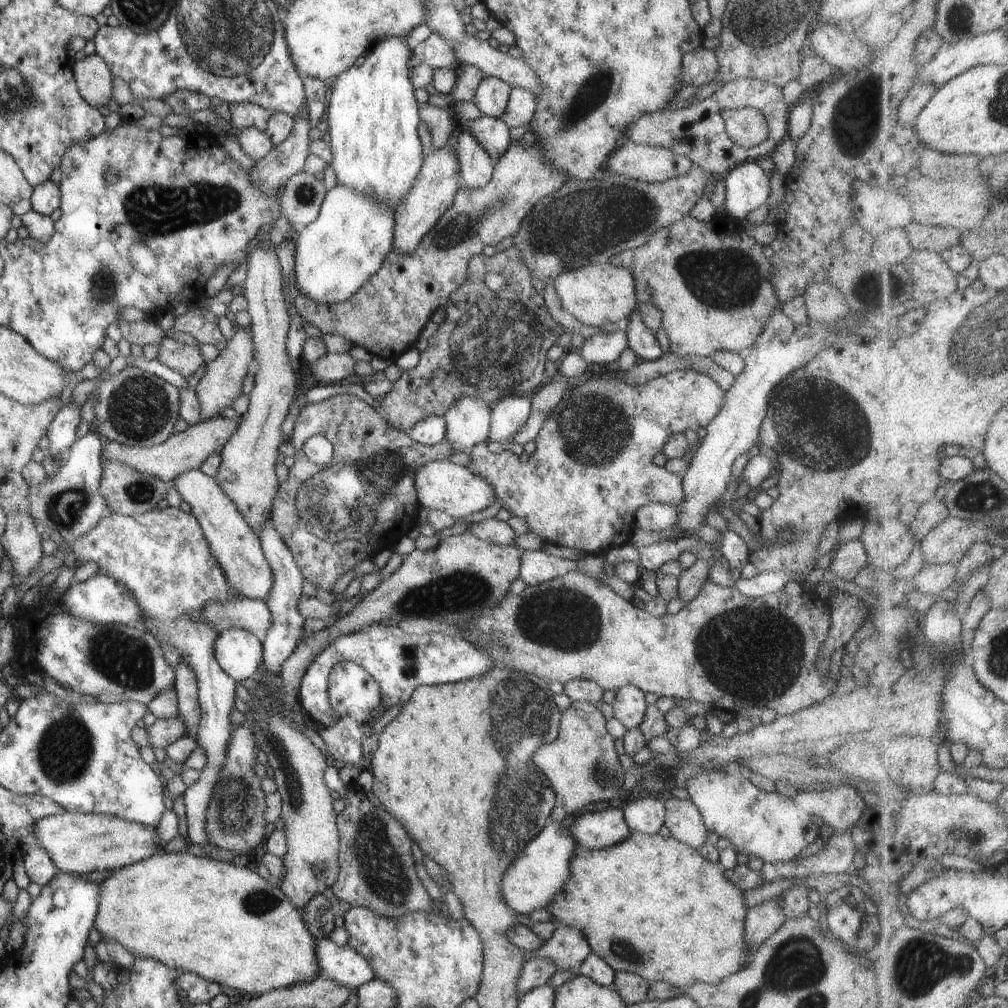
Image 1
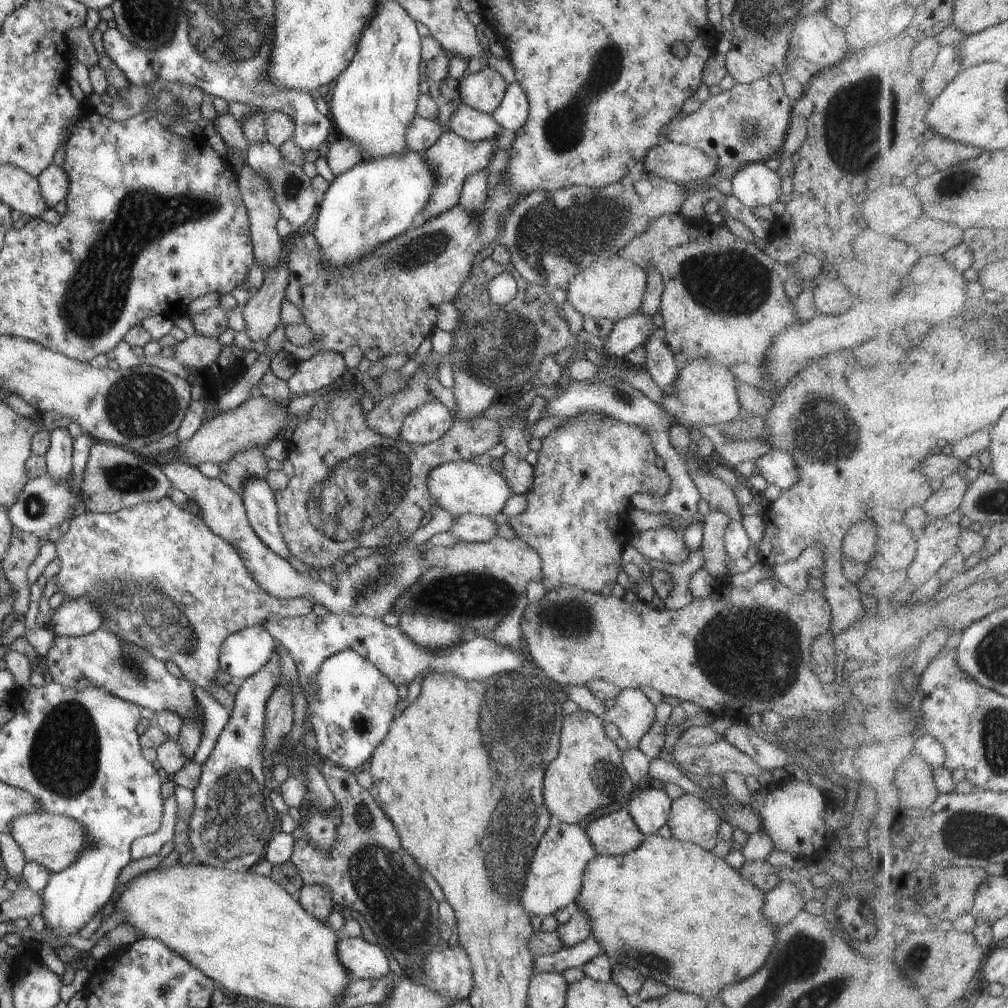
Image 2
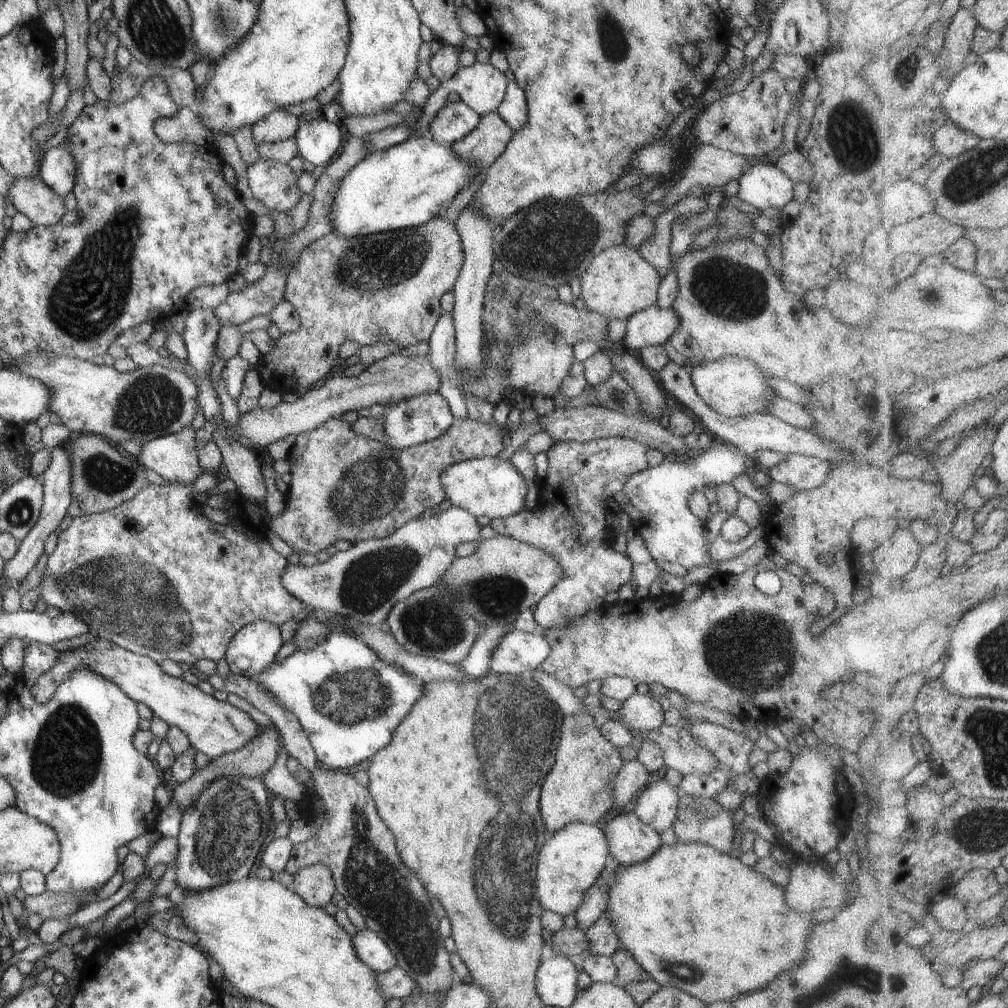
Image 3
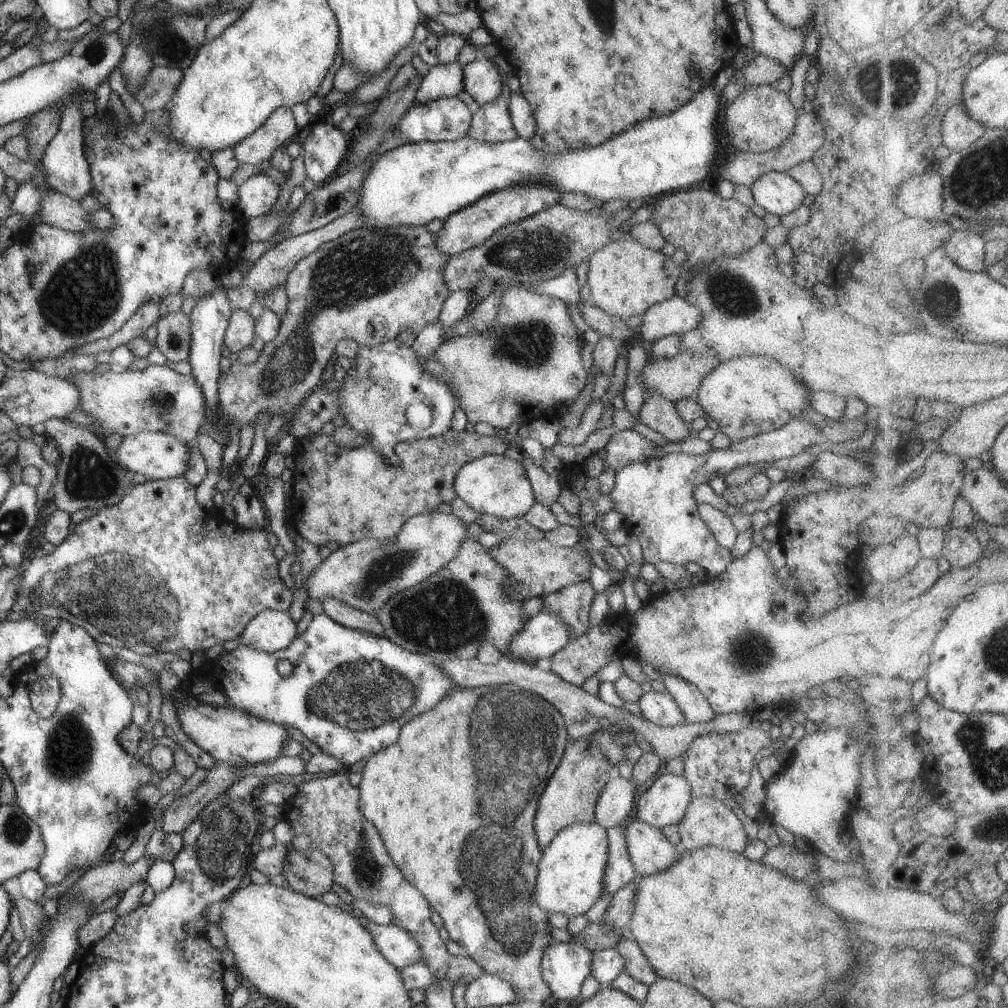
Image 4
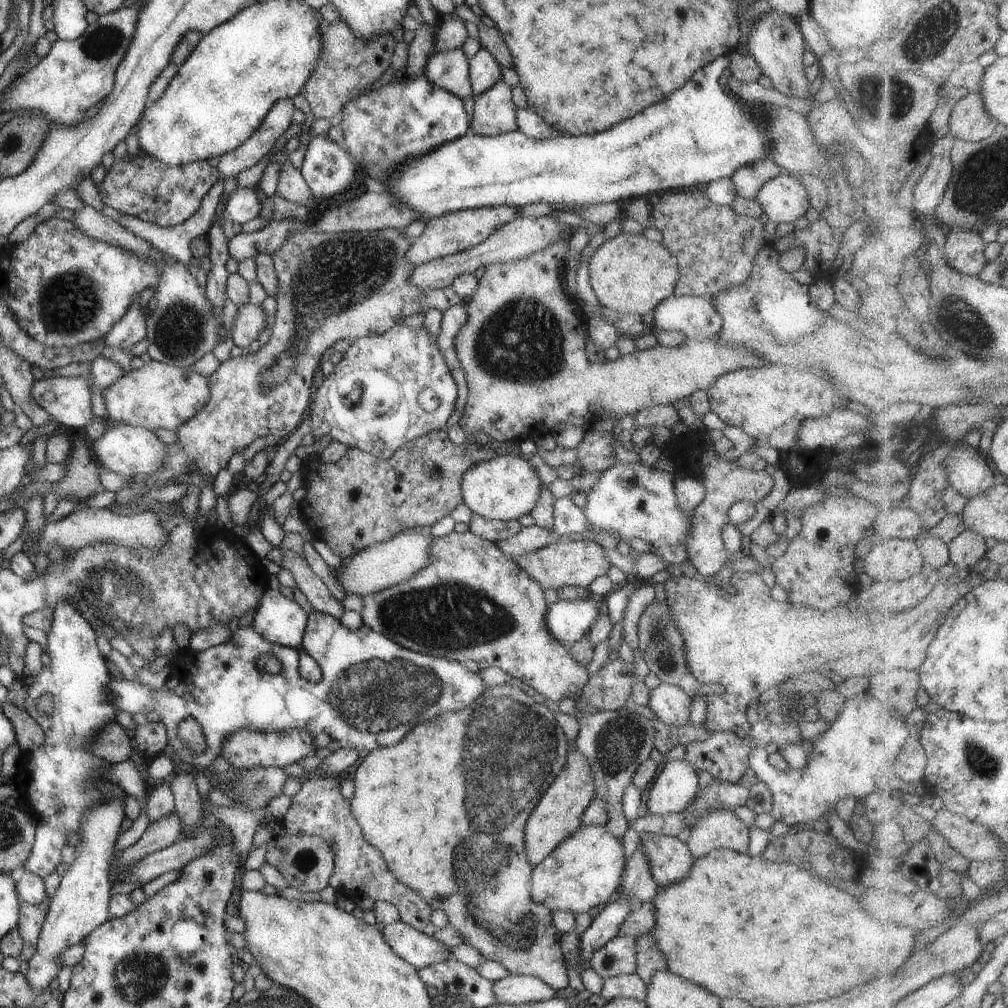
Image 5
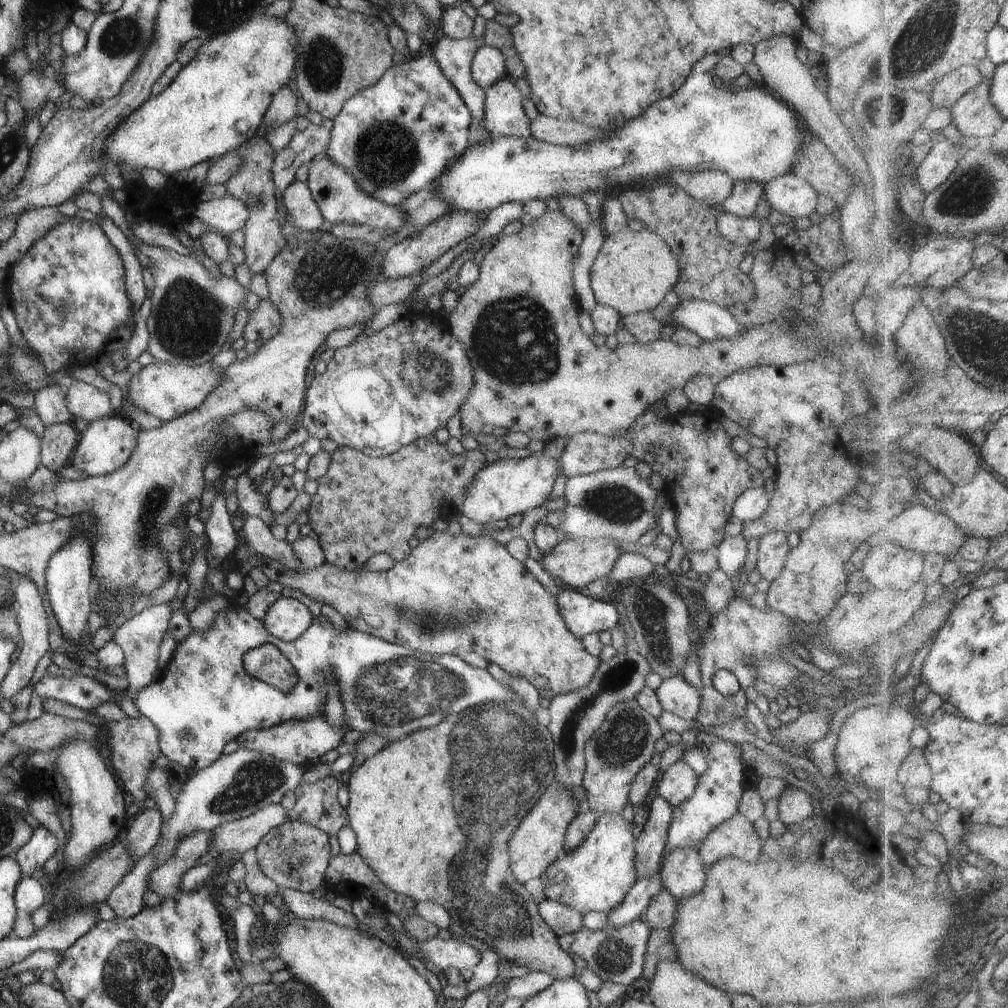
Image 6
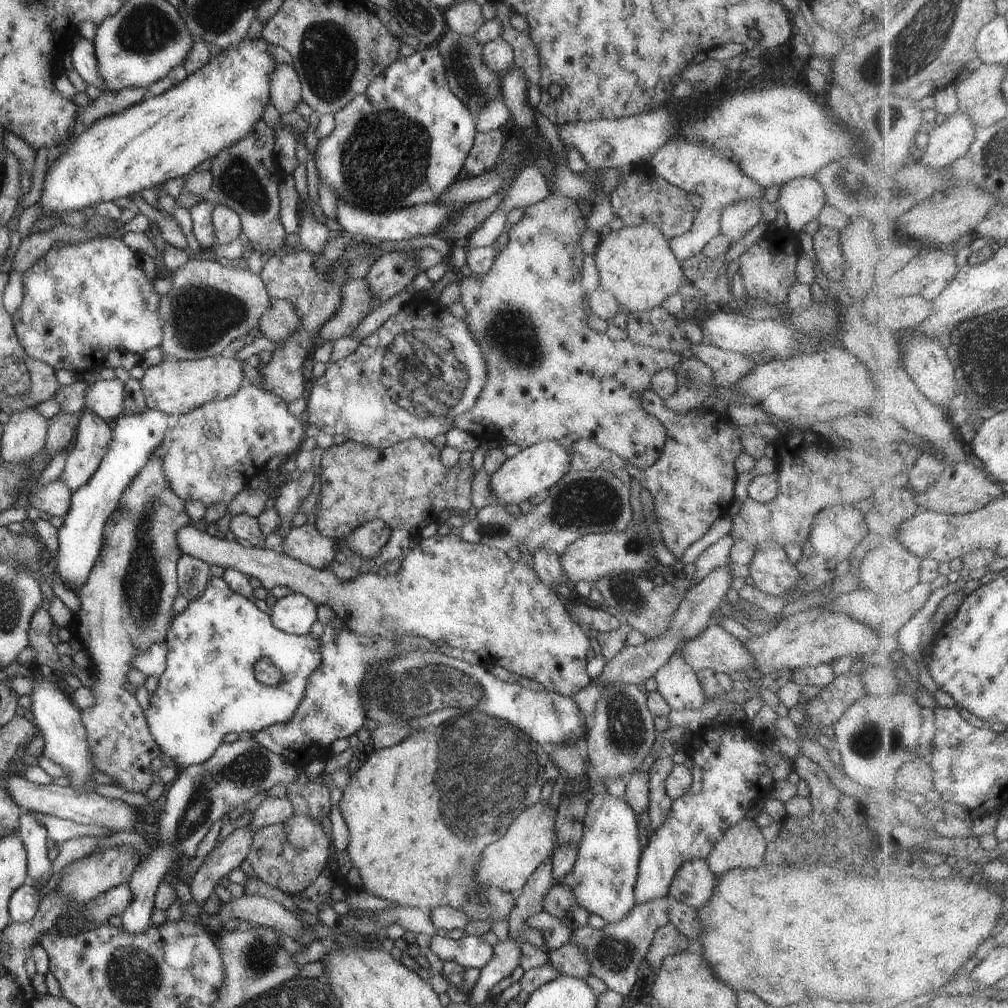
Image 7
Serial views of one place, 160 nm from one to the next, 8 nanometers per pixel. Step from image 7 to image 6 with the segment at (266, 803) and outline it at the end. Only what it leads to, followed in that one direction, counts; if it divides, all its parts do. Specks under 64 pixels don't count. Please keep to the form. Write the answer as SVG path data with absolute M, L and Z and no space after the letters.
M275 803L268 804L249 816L222 822L209 831L207 852L219 854L238 850L243 853L254 848L264 834L286 820L286 810Z

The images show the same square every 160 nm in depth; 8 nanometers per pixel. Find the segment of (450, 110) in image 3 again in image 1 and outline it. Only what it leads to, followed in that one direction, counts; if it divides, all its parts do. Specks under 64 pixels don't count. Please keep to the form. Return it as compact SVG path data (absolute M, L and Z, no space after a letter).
M481 116L473 120L459 121L458 129L465 128L475 142L487 152L487 155L497 161L510 146L509 128L497 118Z

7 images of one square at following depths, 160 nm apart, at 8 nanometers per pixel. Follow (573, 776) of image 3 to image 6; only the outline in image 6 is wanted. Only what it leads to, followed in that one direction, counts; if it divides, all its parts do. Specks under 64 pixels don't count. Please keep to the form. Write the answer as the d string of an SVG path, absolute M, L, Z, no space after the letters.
M560 782L550 783L533 808L515 827L507 841L508 868L512 877L522 884L543 871L563 852L564 832L571 819L577 814L572 794Z

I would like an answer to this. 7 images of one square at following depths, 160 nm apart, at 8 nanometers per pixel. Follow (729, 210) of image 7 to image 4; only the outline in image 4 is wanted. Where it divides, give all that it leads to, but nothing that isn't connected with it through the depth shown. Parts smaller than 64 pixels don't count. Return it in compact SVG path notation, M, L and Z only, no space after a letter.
M799 112L796 123L793 125L792 133L783 139L774 149L761 151L760 153L752 153L749 151L733 151L725 158L725 162L721 166L720 175L725 181L729 181L733 186L750 186L753 181L761 177L762 174L771 171L786 172L793 165L806 161L812 157L812 154L822 145L823 129L821 123L816 119L813 112Z

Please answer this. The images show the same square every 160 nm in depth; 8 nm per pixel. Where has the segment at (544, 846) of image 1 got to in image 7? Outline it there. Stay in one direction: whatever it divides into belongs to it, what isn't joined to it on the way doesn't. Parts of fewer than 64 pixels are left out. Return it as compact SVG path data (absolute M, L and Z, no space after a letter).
M605 788L597 789L589 794L587 810L582 820L582 837L578 844L576 859L568 873L562 876L557 884L571 891L577 905L590 914L600 916L606 923L617 922L629 912L634 905L633 885L638 873L638 862L642 853L637 841L637 824L635 813L623 799L617 799Z

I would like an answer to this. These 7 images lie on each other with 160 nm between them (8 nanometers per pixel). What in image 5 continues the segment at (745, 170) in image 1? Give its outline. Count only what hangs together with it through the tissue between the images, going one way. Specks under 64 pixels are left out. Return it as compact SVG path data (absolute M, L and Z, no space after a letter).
M778 174L764 182L755 199L767 218L776 224L792 223L810 206L805 188L789 174Z

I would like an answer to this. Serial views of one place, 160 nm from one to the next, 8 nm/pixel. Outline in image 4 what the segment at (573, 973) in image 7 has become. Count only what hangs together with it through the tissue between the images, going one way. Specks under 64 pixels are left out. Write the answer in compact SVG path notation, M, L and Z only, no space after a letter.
M455 685L429 710L416 714L404 722L400 726L397 742L383 747L367 758L361 771L362 778L357 786L360 813L377 829L388 857L395 863L403 878L419 890L429 906L437 912L442 920L442 926L448 932L448 938L459 944L465 950L465 954L482 968L483 973L508 982L518 993L519 1002L541 1004L547 997L551 996L549 987L543 982L540 973L543 951L553 942L553 939L550 935L551 926L547 924L548 913L537 906L533 898L541 854L534 833L533 819L539 797L555 767L559 764L566 745L565 725L566 722L561 713L549 701L535 693L521 690L515 685L481 685L472 689Z

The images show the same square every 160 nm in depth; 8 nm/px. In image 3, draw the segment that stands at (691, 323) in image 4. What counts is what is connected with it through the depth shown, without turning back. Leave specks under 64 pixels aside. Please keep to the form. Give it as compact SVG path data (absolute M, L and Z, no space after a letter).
M655 304L637 311L626 320L622 345L627 350L641 350L662 345L678 325L678 316L671 307L659 309Z

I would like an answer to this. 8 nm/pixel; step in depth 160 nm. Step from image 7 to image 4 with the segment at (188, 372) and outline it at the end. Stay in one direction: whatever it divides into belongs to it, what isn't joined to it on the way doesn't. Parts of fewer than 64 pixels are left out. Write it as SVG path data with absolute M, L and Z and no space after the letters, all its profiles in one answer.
M148 365L143 370L129 372L111 368L92 371L80 371L65 380L71 381L80 394L77 410L89 414L93 422L97 422L107 430L107 434L116 432L120 436L134 435L140 432L169 433L180 438L188 445L195 445L196 432L204 422L205 403L202 390L197 381L190 375L180 375L164 365Z

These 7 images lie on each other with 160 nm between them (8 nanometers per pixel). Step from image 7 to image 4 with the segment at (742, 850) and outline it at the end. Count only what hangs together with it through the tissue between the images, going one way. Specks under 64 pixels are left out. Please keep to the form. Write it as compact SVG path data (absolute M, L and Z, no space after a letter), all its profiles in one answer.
M692 797L677 826L680 834L679 847L681 850L690 851L711 845L732 853L741 854L748 844L748 838L745 836L739 818L725 802L713 797Z

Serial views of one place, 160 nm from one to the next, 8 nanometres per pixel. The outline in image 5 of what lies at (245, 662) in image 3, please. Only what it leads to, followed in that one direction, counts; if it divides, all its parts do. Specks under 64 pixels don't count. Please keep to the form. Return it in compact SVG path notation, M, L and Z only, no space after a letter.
M269 575L267 588L254 612L251 624L267 642L280 647L297 648L308 617L309 615L293 599L290 600L281 596L279 591L275 589L274 576Z

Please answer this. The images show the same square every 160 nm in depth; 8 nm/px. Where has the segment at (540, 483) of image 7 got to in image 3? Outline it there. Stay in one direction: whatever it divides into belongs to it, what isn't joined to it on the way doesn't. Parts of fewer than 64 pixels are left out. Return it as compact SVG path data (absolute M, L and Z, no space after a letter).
M481 457L459 461L447 466L439 480L452 506L466 510L474 517L503 518L522 510L526 493L525 479L509 459Z

